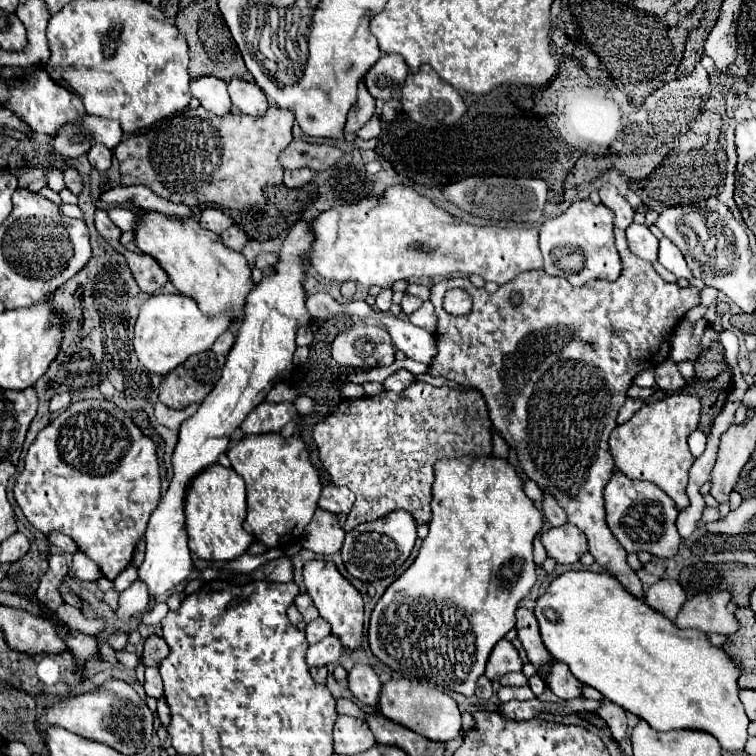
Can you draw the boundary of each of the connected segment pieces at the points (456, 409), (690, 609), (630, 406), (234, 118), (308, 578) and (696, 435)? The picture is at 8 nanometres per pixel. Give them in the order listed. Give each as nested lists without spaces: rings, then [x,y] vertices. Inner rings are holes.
[[[414,381],[408,389],[404,389],[402,393],[390,393],[390,391],[382,391],[382,393],[376,393],[374,397],[372,395],[364,395],[364,397],[358,397],[358,399],[344,399],[336,411],[332,415],[328,415],[324,421],[320,421],[316,427],[314,427],[314,441],[318,443],[318,451],[320,451],[320,461],[324,465],[324,469],[330,473],[332,477],[332,483],[334,485],[344,485],[348,487],[354,495],[356,495],[356,501],[354,501],[354,507],[352,511],[348,513],[346,517],[346,525],[344,525],[344,531],[352,531],[356,525],[360,523],[366,523],[366,521],[376,521],[378,517],[384,517],[392,511],[408,511],[416,525],[426,525],[430,523],[430,487],[432,487],[432,465],[434,461],[442,459],[442,457],[462,457],[462,455],[468,455],[468,453],[476,453],[476,455],[488,455],[492,451],[490,447],[490,417],[488,417],[488,409],[486,409],[486,401],[482,397],[480,391],[476,389],[466,389],[466,391],[456,391],[456,389],[450,389],[450,387],[432,387],[428,383],[422,383],[422,381]]]
[[[728,591],[698,593],[690,597],[684,609],[676,617],[676,625],[682,629],[700,629],[704,633],[732,635],[738,629],[738,621],[730,607]]]
[[[628,397],[628,401],[626,401],[626,405],[620,409],[620,413],[618,413],[618,425],[622,425],[622,423],[626,423],[638,409],[642,407],[642,401],[632,401],[630,397]]]
[[[270,105],[262,117],[250,117],[244,113],[228,113],[228,115],[214,115],[204,107],[198,109],[184,109],[168,119],[162,121],[160,129],[150,129],[144,135],[134,135],[124,139],[116,149],[116,159],[120,161],[122,185],[142,183],[148,185],[156,195],[170,199],[174,203],[184,205],[220,205],[232,209],[264,209],[264,195],[262,189],[266,185],[280,185],[284,169],[278,161],[280,151],[292,141],[292,125],[294,113],[290,109],[280,109]]]
[[[308,561],[304,565],[304,585],[312,597],[320,617],[332,625],[332,635],[336,635],[346,651],[356,651],[362,645],[364,631],[364,603],[362,595],[346,581],[332,561]]]
[[[696,429],[696,431],[688,437],[688,445],[690,445],[690,451],[692,451],[694,457],[702,455],[704,449],[706,449],[706,435],[704,435],[700,429]]]

